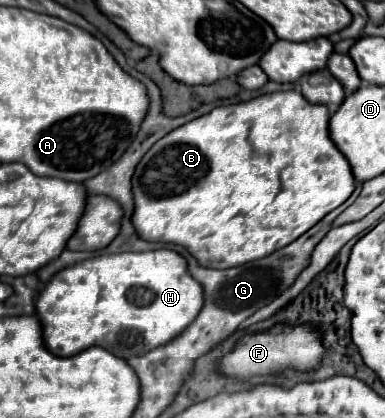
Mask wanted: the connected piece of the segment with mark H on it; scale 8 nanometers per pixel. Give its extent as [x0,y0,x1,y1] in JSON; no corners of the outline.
[35,249,203,359]

